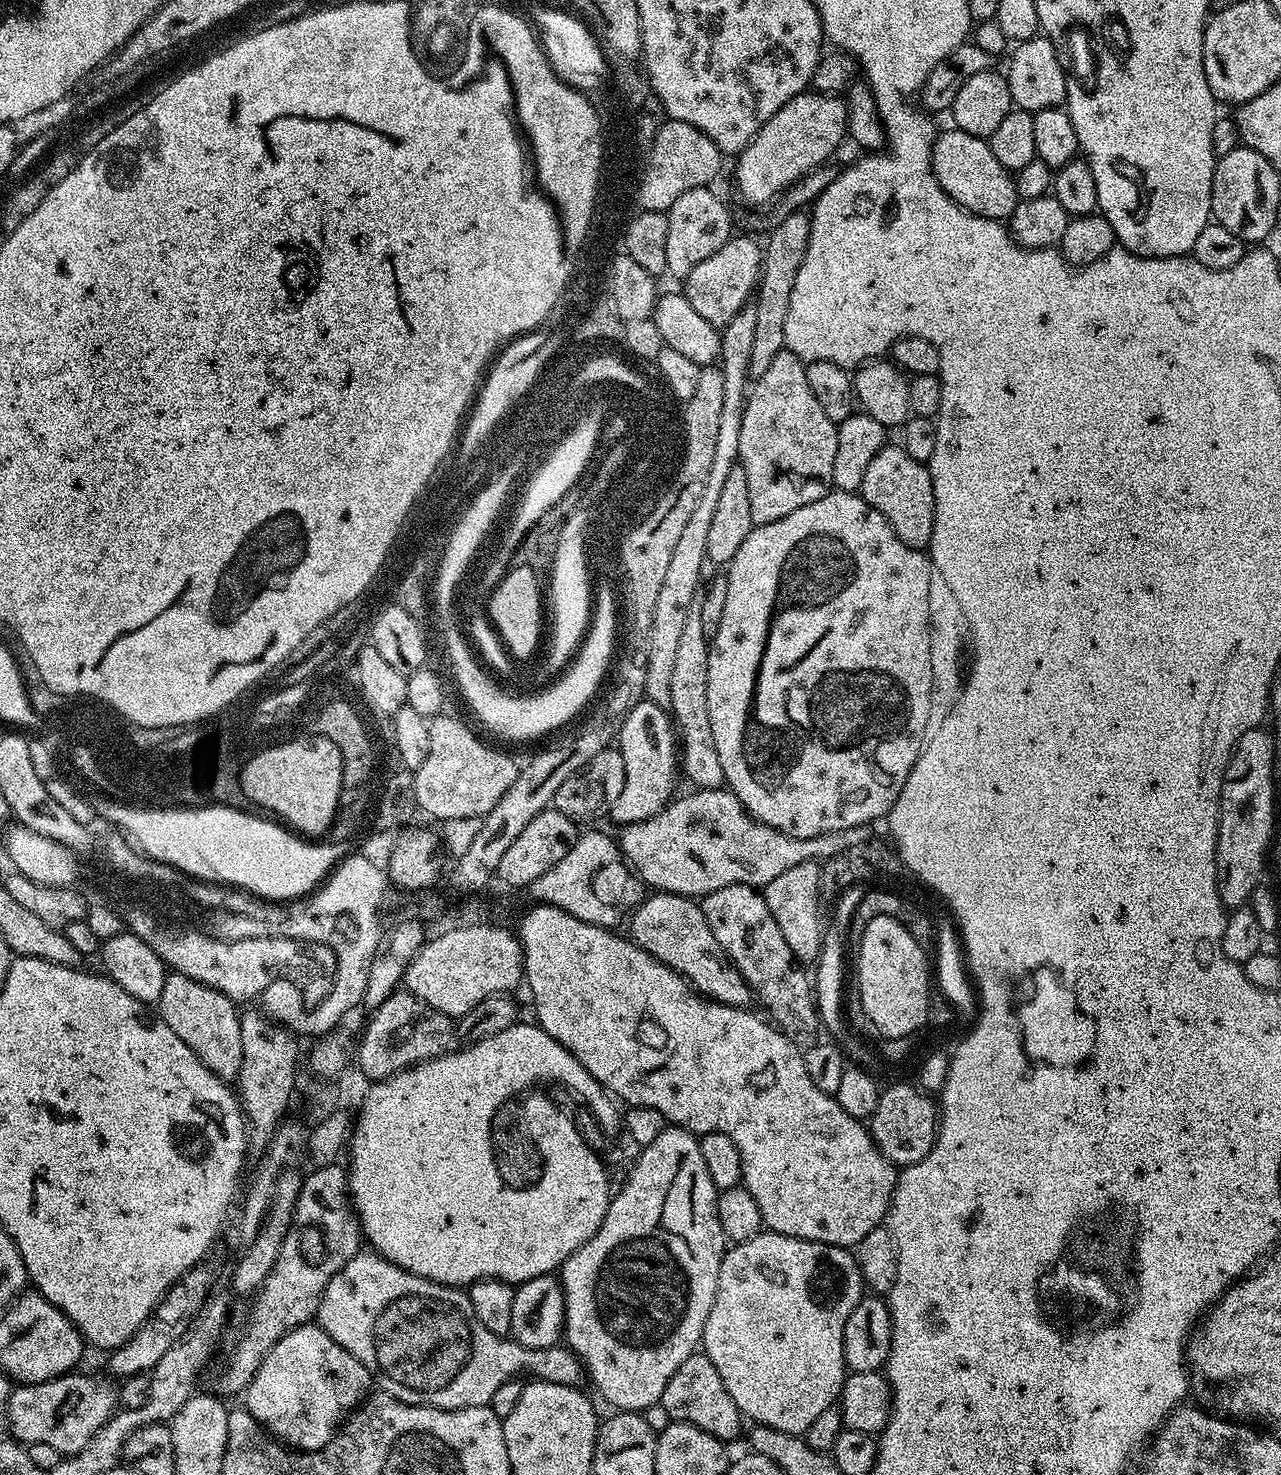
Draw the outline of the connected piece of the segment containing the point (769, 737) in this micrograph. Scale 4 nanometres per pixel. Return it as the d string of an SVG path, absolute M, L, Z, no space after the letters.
M833 490L827 492L818 502L810 502L810 506L802 506L802 510L794 510L794 514L786 514L786 518L778 518L778 522L769 524L758 524L753 527L752 533L738 546L738 554L734 554L732 563L727 565L726 575L728 585L726 586L726 607L722 614L722 622L718 626L718 634L708 646L708 677L706 678L706 703L710 706L710 726L714 730L714 746L718 746L718 759L722 761L724 771L724 783L732 793L740 799L742 806L755 818L766 826L777 828L782 834L790 838L814 838L818 834L830 834L834 831L846 830L850 827L862 827L871 825L871 820L887 817L888 811L894 806L914 762L924 750L926 737L930 732L930 721L932 718L932 676L930 668L930 609L929 609L929 589L930 589L931 562L921 549L906 546L898 534L870 506L865 502L863 496L855 492L842 492Z

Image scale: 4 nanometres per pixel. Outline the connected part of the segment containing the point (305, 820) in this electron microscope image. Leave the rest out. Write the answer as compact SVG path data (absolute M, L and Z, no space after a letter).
M324 740L282 746L280 752L267 752L260 760L250 761L242 782L257 809L265 808L273 812L268 813L273 817L281 816L276 818L305 837L320 838L331 827L340 806L342 754Z

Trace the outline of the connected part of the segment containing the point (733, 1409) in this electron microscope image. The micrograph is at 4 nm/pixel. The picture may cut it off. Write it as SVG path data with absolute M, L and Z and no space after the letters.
M693 1354L682 1362L682 1366L678 1366L678 1370L674 1370L674 1378L666 1382L659 1405L665 1408L672 1422L681 1420L693 1424L722 1441L731 1442L740 1432L742 1414L734 1398L730 1398L730 1390L726 1390L714 1362L710 1362L706 1355Z

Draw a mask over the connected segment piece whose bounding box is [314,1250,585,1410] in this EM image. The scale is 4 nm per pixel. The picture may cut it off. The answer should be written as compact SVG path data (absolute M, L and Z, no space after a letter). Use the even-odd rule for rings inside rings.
M362 1250L354 1258L350 1258L350 1262L346 1262L346 1266L342 1266L342 1270L338 1270L338 1274L334 1274L334 1278L330 1278L330 1282L320 1299L320 1305L314 1320L323 1332L330 1334L330 1338L334 1338L334 1342L338 1342L338 1346L342 1346L342 1350L354 1354L354 1358L358 1358L358 1362L362 1362L362 1366L366 1366L366 1370L372 1375L378 1388L380 1384L379 1391L381 1393L393 1396L395 1400L401 1400L407 1404L425 1404L428 1408L445 1408L446 1410L458 1410L470 1406L488 1406L491 1405L494 1398L494 1390L498 1390L498 1386L502 1386L507 1380L524 1377L574 1388L581 1383L579 1381L580 1376L582 1380L585 1375L584 1365L576 1359L571 1348L563 1343L546 1346L545 1348L527 1348L508 1336L494 1334L486 1326L482 1326L482 1322L478 1320L478 1314L474 1314L474 1306L470 1306L470 1298L463 1287L439 1284L430 1278L422 1278L418 1274L407 1272L405 1268L399 1268L397 1264L391 1264L389 1260L385 1260L383 1256L371 1250Z

